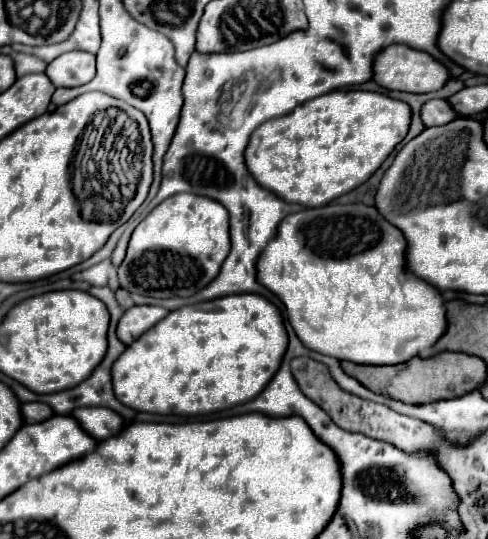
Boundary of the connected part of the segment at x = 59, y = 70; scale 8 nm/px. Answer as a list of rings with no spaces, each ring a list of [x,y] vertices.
[[[67,52],[49,64],[45,74],[57,88],[83,86],[95,76],[95,56],[87,52]]]

